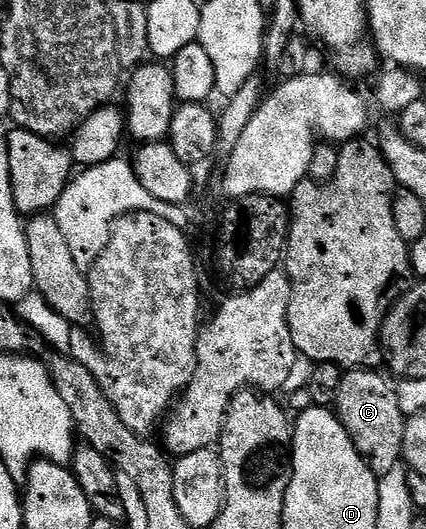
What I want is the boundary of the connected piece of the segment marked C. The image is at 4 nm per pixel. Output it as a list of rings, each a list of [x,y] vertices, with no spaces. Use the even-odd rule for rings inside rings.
[[[355,366],[344,371],[341,386],[333,397],[333,411],[351,435],[357,450],[367,459],[376,476],[380,477],[400,463],[405,414],[398,401],[396,385],[367,367],[371,366]]]

